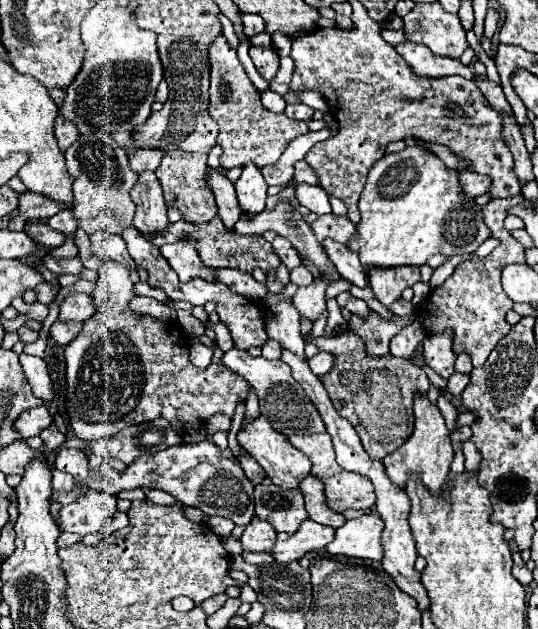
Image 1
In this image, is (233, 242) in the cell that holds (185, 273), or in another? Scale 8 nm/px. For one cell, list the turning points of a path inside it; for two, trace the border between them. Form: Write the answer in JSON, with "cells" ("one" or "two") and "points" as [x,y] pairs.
{"cells":"two","points":[[159,249],[163,245],[171,243],[193,242],[196,245],[196,250],[199,252],[201,261],[207,267],[212,268]]}

